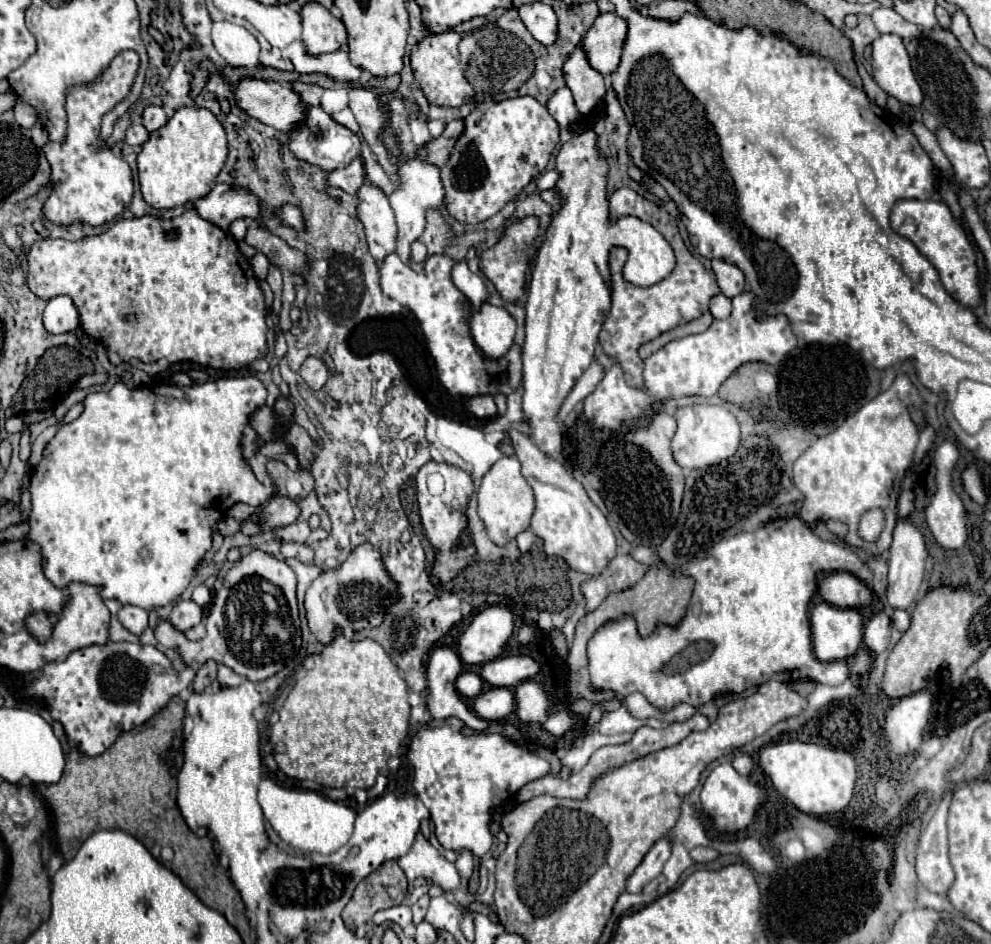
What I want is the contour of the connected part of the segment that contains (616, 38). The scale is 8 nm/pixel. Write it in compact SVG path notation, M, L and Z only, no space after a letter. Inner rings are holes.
M601 14L583 40L583 52L593 70L609 76L621 60L627 24L617 14Z

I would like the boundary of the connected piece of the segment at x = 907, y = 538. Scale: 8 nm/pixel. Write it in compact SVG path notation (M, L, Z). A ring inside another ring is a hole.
M901 520L893 532L893 544L891 544L891 570L889 570L889 584L887 584L887 600L893 608L903 608L907 610L919 592L919 586L925 576L925 560L927 560L927 548L925 548L925 538L923 534L911 526L909 522Z

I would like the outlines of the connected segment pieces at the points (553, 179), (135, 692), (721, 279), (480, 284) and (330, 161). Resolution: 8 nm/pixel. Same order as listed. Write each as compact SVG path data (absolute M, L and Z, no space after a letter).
M553 168L553 170L543 172L543 176L535 184L537 184L539 190L549 190L549 188L553 188L557 184L557 180L559 180L559 172Z
M107 642L103 646L75 650L65 662L45 664L43 676L35 680L27 692L45 698L51 716L65 726L69 740L81 752L99 756L119 734L141 726L165 708L173 696L193 682L193 678L193 668L185 668L181 674L175 672L167 656L153 646Z
M713 260L711 266L713 266L713 274L717 278L717 284L727 298L735 298L737 294L741 294L745 290L745 276L737 266L723 262L723 260Z
M457 262L453 266L453 282L471 300L471 304L481 306L489 300L489 290L485 282L477 274L473 274L465 262Z
M313 106L309 110L309 116L303 124L299 124L299 130L295 130L291 136L289 136L289 148L291 152L309 162L309 164L315 164L327 172L331 170L337 170L337 168L345 168L351 164L351 160L355 160L359 154L361 154L361 142L359 138L345 126L337 124L323 108L319 106Z

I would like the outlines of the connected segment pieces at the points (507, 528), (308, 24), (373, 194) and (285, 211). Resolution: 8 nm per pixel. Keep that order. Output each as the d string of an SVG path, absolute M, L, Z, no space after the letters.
M503 456L481 480L477 490L477 512L483 520L491 542L497 546L507 546L517 534L529 530L529 522L535 508L535 496L529 482L521 474L521 464L515 456Z
M321 4L303 6L301 24L301 40L311 56L331 54L347 44L347 28L327 8L321 8Z
M365 180L357 196L361 200L357 212L365 226L369 252L377 264L383 264L383 260L397 250L397 226L393 210L389 208L387 196L369 180Z
M283 204L281 208L275 210L275 216L281 220L283 226L289 226L297 232L303 232L305 230L305 218L303 218L303 212L299 206L295 204Z

